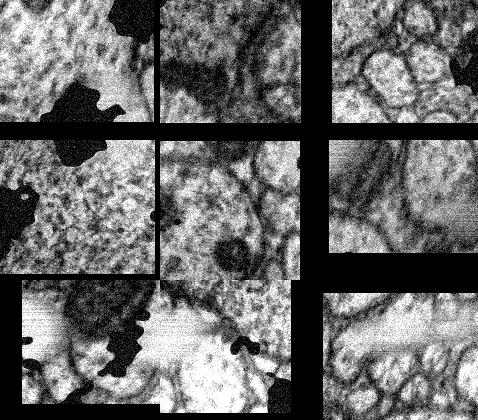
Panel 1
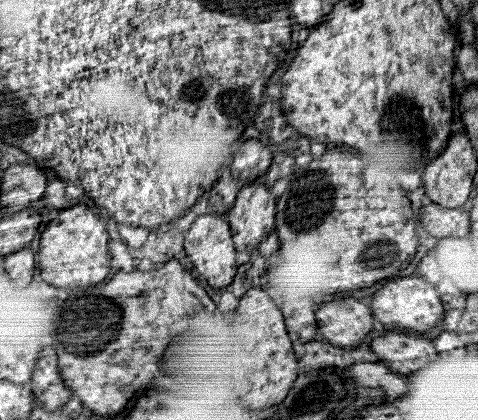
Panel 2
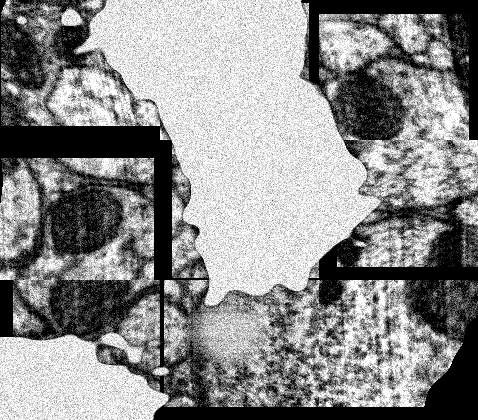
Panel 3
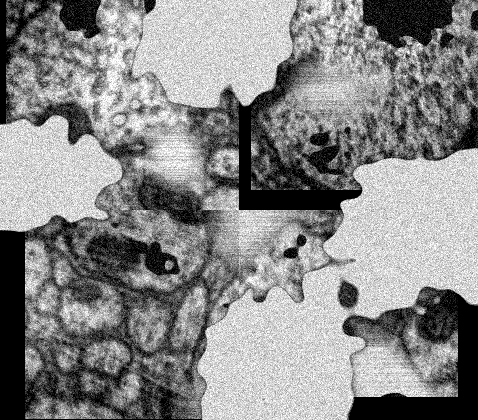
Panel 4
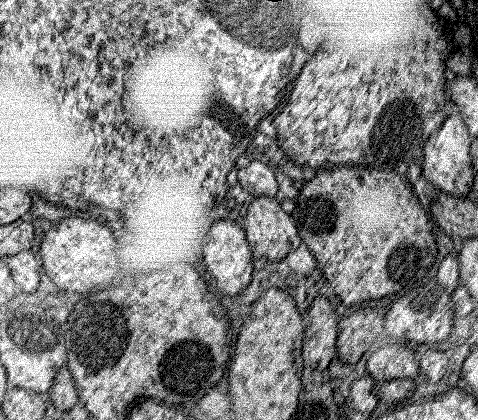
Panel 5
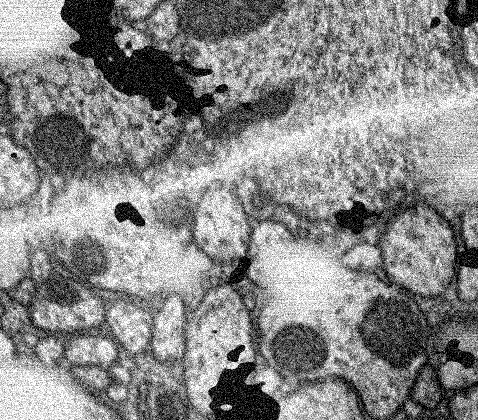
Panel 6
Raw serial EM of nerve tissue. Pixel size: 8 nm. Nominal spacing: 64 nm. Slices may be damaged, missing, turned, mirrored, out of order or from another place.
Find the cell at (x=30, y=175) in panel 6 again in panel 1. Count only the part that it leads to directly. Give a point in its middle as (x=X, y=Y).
(x=279, y=157)

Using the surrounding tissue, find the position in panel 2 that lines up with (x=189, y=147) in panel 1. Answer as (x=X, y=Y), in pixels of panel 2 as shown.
(x=364, y=140)

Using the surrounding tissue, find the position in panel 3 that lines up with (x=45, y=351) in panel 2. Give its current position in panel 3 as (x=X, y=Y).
(x=44, y=333)

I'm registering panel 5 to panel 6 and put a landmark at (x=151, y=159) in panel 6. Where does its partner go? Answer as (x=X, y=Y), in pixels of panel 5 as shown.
(x=304, y=163)

